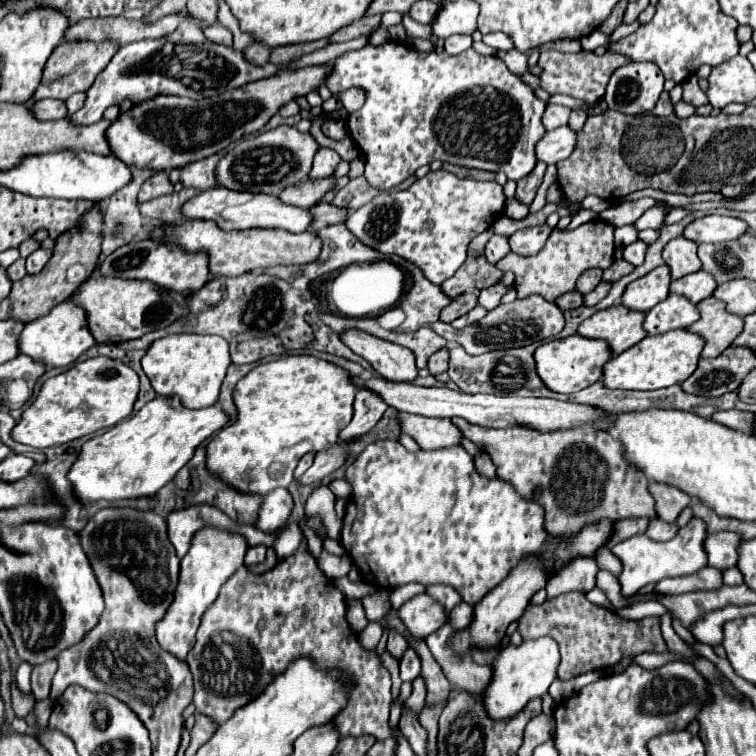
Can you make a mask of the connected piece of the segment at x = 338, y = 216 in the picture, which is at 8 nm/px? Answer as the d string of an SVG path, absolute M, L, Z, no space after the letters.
M317 203L313 205L313 209L309 209L313 215L313 221L309 225L309 231L317 233L319 229L327 227L327 225L335 225L335 223L343 223L347 211L341 211L339 207L333 207L329 203Z

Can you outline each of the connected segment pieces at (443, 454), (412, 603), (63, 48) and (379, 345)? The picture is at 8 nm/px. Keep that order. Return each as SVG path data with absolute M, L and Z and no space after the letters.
M381 439L375 443L369 443L363 453L345 469L345 481L351 485L351 497L347 501L345 507L345 517L343 517L343 529L341 529L341 543L347 551L347 555L353 559L355 567L359 569L359 575L365 583L379 583L379 589L387 589L393 591L405 583L421 583L421 585L433 585L433 583L443 583L453 587L461 599L469 605L475 605L477 601L481 601L481 597L485 593L489 593L493 587L497 587L511 571L511 567L515 567L515 563L519 563L523 557L527 555L535 555L543 549L549 533L543 529L543 507L539 503L531 503L527 499L523 499L521 495L515 493L515 489L503 481L503 479L489 479L477 473L473 457L461 447L445 447L445 449L433 449L433 451L407 451L399 441L391 441L391 439Z
M425 593L409 599L397 611L397 615L407 627L407 631L417 639L425 639L427 635L449 623L449 613L443 609L443 605Z
M63 41L49 57L45 69L43 69L43 79L41 85L35 91L35 101L53 97L53 99L67 99L77 91L87 91L93 83L93 79L103 71L103 67L109 63L109 59L117 53L119 45L117 41Z
M357 329L341 333L341 339L353 353L369 361L373 371L379 373L383 379L399 383L409 383L417 379L415 359L407 347L377 339L373 335L365 335Z

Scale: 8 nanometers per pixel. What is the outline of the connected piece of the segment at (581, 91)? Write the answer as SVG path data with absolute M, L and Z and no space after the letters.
M607 49L603 55L595 55L593 51L577 51L577 53L565 53L561 55L559 51L545 51L539 57L539 67L541 67L541 75L539 75L539 85L541 89L545 89L547 93L561 93L561 95L569 95L575 99L581 99L589 105L599 103L605 95L605 87L609 83L609 77L613 75L613 71L617 71L619 67L631 63L631 59L627 55L619 55L611 49Z

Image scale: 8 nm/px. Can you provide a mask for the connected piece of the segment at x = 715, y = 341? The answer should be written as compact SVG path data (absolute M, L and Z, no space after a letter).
M715 297L703 299L701 303L697 303L697 309L701 313L701 319L695 321L689 331L707 339L701 357L717 357L743 331L743 317L729 313L725 309L725 303Z

